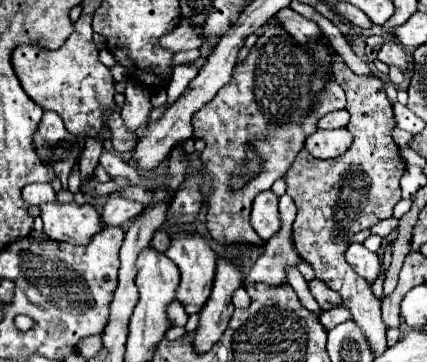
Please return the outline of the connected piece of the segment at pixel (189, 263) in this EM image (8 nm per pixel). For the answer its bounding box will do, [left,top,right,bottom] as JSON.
[165,233,217,313]

